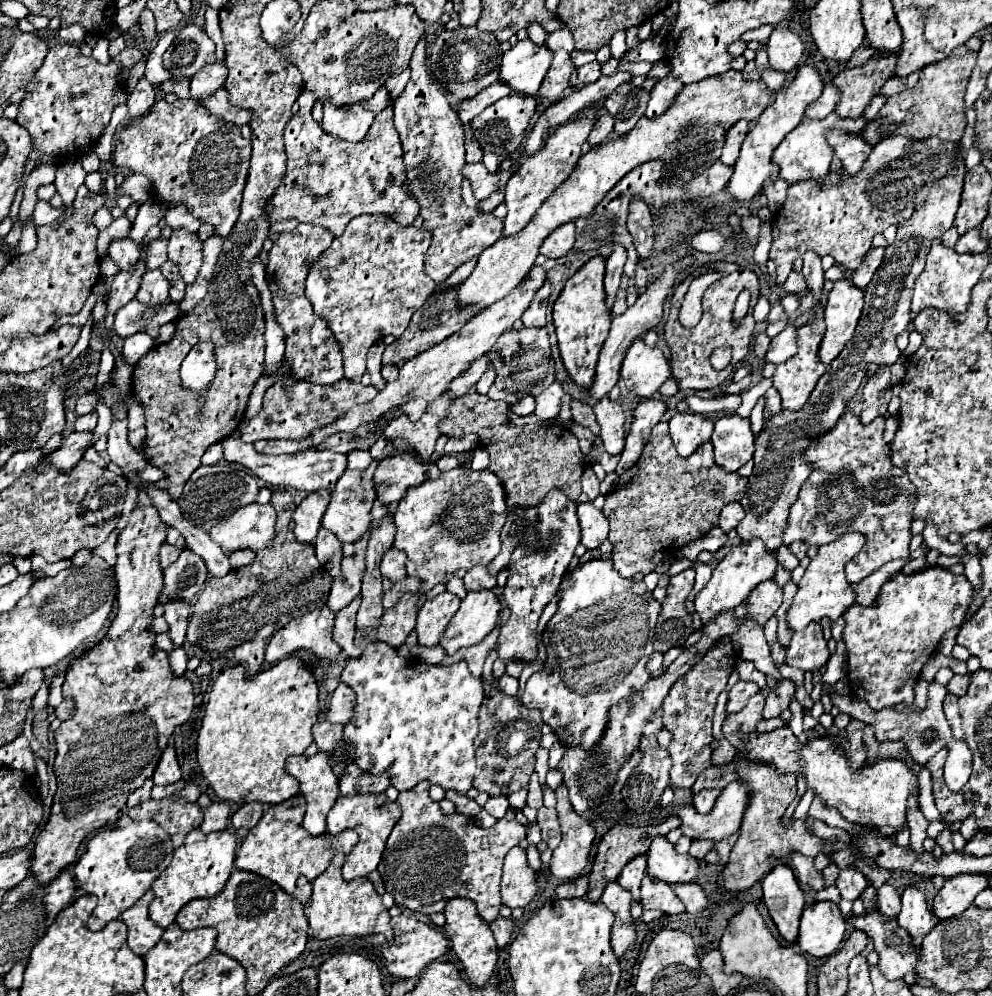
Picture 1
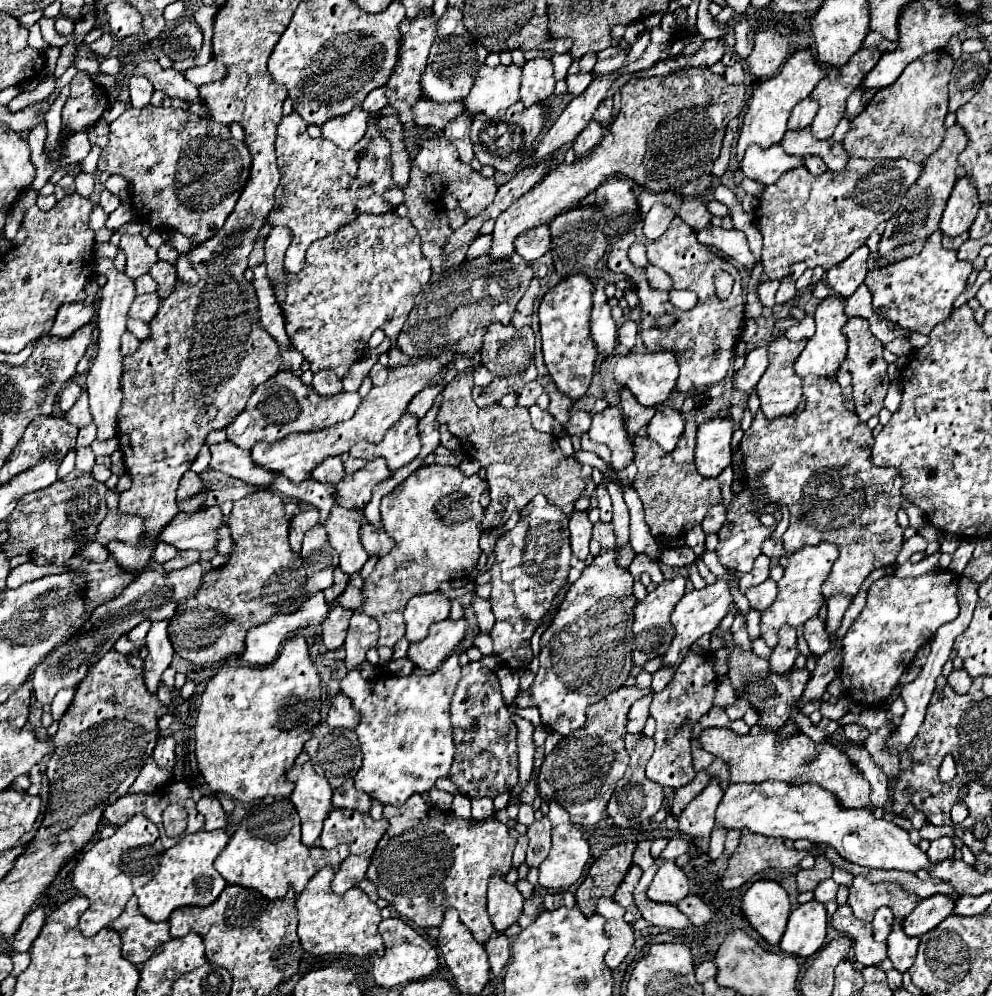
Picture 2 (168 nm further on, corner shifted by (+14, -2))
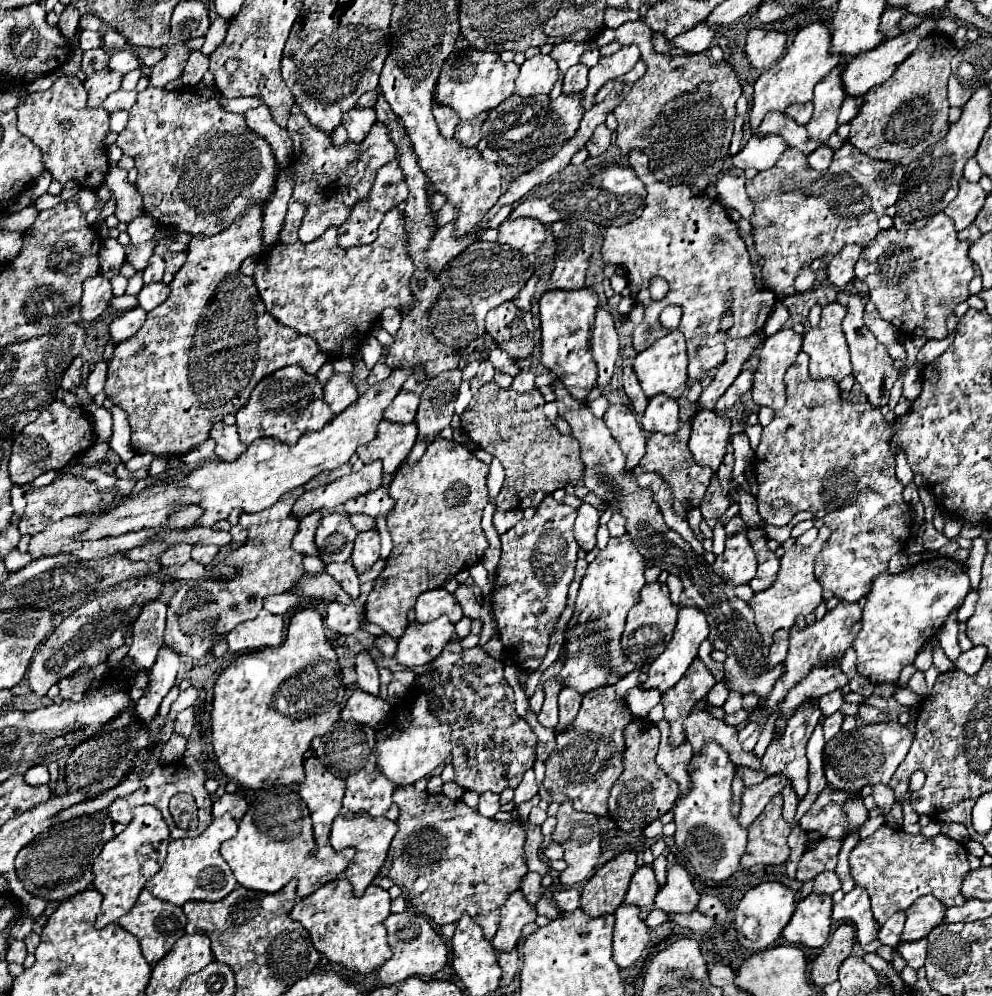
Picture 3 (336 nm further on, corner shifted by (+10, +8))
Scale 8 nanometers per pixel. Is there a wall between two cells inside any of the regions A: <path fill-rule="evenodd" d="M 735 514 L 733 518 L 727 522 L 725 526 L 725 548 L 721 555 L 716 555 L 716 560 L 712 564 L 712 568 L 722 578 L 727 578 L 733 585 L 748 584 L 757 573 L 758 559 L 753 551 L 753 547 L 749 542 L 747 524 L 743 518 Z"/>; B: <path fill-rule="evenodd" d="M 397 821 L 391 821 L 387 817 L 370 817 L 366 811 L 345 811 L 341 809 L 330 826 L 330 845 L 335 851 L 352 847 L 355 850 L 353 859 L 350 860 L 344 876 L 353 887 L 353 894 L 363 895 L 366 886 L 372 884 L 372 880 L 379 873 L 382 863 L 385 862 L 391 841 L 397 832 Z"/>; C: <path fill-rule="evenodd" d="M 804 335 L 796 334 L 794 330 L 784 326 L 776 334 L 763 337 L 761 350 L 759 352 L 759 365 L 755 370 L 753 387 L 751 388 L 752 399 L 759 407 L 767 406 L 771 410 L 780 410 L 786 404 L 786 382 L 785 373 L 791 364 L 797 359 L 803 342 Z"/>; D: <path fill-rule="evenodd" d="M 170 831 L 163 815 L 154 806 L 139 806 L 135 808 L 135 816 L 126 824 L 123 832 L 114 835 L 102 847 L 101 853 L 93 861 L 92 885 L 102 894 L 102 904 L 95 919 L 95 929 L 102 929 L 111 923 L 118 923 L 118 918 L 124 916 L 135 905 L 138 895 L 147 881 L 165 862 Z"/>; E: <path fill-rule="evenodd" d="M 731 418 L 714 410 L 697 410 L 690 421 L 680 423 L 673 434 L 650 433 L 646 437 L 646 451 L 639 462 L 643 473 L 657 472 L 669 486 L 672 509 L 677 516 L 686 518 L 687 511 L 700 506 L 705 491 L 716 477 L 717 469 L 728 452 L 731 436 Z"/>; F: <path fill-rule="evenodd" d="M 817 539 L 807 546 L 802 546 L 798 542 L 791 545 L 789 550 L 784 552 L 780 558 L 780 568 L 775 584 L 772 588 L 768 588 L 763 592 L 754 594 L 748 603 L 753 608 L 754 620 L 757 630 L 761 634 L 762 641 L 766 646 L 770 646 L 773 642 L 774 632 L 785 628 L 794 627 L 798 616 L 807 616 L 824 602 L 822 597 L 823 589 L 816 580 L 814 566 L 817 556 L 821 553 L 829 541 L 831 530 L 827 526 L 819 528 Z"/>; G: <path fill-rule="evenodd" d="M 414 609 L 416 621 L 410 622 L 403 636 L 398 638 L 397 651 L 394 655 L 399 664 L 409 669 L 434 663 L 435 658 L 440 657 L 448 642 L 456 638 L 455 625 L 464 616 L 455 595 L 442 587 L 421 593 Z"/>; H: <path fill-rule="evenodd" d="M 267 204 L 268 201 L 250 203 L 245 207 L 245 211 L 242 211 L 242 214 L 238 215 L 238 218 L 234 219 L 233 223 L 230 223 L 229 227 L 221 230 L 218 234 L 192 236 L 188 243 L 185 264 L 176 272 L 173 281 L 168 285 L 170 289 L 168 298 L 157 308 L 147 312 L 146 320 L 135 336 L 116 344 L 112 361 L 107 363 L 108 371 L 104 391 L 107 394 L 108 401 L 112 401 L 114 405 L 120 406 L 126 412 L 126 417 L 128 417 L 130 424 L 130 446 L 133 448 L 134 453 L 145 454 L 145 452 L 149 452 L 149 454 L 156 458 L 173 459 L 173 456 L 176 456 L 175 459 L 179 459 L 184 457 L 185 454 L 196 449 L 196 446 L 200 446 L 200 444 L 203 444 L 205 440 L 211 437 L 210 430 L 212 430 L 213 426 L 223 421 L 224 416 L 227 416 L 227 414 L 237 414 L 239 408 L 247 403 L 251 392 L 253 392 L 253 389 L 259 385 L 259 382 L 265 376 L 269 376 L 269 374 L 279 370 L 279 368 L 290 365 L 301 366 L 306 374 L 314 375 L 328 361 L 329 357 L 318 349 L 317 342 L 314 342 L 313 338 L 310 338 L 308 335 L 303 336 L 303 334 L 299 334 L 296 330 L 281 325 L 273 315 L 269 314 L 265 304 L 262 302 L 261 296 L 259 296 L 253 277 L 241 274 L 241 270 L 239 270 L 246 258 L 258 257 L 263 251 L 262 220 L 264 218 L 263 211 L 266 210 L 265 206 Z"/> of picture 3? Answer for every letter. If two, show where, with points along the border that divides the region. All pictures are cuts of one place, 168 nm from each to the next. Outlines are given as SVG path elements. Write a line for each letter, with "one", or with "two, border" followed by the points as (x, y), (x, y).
A: one
B: one
C: one
D: one
E: two, border (690, 420), (688, 449), (698, 463), (707, 465), (715, 472)
F: one
G: two, border (416, 621), (427, 623), (444, 614), (455, 624)
H: one

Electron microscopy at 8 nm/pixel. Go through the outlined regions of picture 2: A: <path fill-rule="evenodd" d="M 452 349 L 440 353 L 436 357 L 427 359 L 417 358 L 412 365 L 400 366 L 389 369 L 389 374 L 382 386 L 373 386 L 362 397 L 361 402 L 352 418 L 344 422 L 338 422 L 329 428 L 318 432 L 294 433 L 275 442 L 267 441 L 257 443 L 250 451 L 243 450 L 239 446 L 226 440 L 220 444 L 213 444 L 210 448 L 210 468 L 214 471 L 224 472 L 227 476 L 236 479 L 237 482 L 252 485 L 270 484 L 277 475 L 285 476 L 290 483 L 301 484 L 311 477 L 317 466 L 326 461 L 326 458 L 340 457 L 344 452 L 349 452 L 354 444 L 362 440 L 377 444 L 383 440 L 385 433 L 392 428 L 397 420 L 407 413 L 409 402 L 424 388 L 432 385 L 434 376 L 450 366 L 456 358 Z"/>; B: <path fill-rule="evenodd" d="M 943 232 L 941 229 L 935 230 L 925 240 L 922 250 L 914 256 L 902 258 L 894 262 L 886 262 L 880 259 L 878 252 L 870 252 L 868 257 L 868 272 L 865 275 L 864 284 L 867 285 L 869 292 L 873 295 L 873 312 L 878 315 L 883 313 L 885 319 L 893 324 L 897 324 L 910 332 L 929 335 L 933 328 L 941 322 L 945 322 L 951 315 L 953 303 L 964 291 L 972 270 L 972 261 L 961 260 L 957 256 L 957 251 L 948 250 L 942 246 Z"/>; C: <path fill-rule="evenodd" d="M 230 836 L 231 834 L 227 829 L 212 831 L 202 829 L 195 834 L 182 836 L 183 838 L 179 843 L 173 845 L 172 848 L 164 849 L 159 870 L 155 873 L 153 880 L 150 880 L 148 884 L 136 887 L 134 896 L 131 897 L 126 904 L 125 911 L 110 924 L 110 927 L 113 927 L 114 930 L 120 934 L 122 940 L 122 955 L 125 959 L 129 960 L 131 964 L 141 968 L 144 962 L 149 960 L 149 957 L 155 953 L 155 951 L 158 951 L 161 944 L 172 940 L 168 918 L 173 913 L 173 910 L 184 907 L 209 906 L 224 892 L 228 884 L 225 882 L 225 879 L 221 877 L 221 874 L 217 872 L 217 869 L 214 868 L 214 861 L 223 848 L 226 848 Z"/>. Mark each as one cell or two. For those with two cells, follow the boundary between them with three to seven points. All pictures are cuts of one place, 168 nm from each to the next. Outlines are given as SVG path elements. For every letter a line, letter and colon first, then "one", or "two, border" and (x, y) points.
A: two, border (250, 451), (249, 455), (257, 465), (277, 474)
B: one
C: two, border (135, 895), (139, 910), (147, 917), (155, 921), (167, 921)

